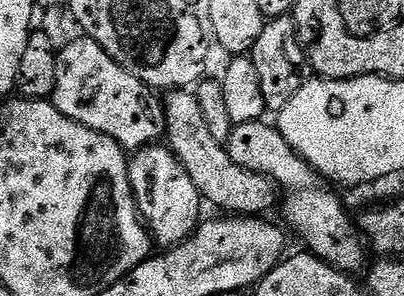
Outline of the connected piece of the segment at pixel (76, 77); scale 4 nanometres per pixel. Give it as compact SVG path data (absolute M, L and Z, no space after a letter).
M87 35L61 48L58 53L58 83L50 98L62 115L112 137L125 151L143 151L165 136L161 98L130 71L123 69L100 44Z

